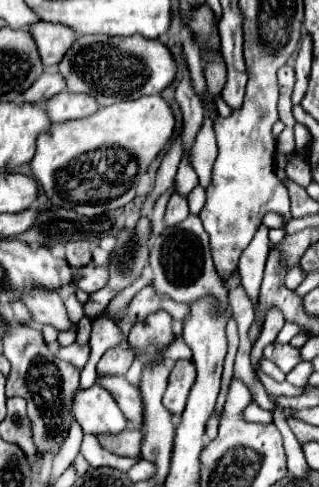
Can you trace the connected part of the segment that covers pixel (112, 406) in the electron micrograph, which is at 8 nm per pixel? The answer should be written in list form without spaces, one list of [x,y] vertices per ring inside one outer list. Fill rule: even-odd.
[[[99,384],[77,392],[73,414],[85,434],[121,434],[127,428],[127,418],[119,410],[117,402]]]

